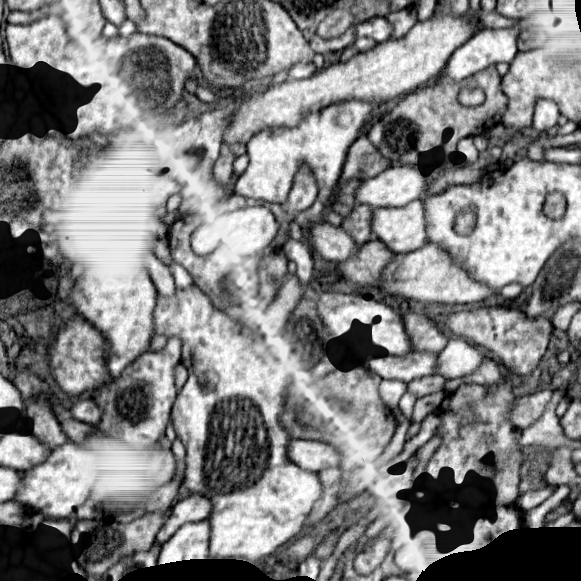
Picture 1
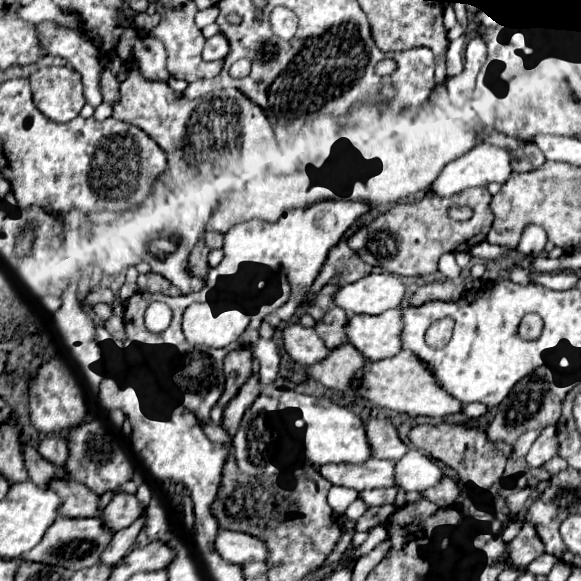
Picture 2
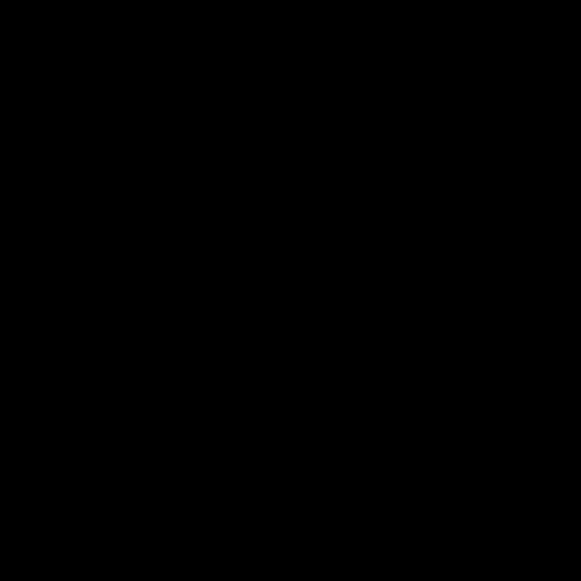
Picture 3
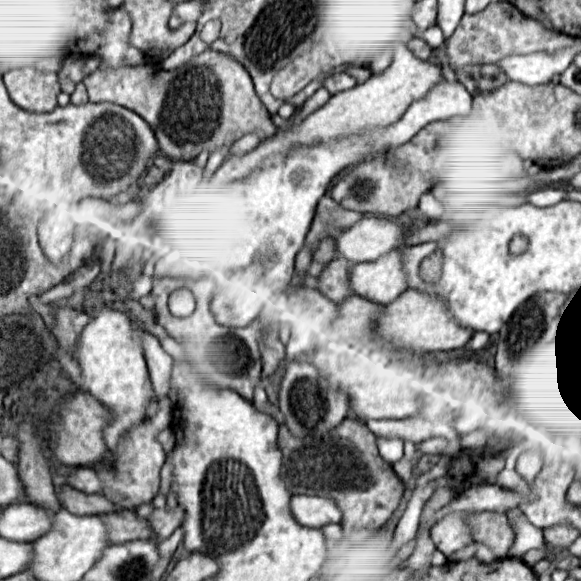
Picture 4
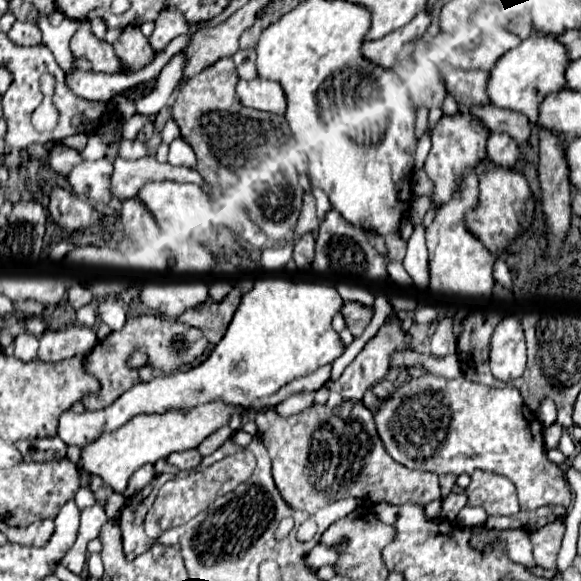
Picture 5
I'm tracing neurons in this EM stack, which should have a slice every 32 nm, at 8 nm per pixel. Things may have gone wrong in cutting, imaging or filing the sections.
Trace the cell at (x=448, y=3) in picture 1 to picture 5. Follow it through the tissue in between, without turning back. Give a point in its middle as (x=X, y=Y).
(x=101, y=491)

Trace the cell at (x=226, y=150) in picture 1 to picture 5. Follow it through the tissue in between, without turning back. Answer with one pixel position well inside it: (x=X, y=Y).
(x=356, y=316)

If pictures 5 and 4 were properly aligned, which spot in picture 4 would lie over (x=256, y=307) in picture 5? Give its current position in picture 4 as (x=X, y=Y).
(x=290, y=238)

